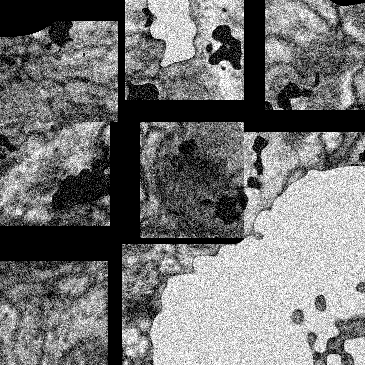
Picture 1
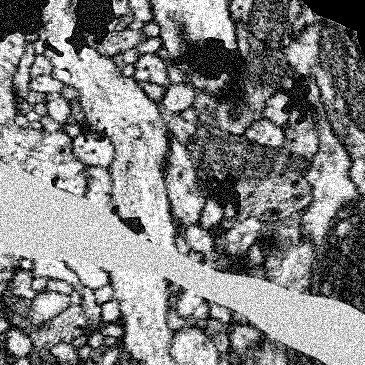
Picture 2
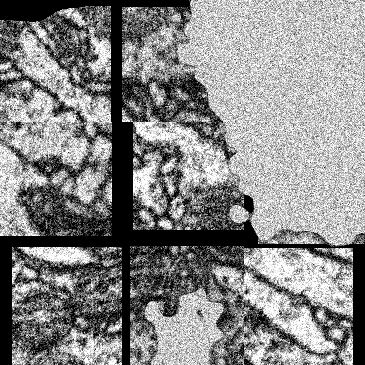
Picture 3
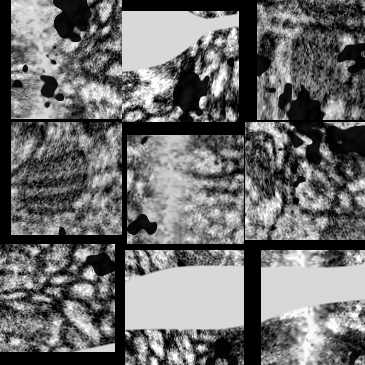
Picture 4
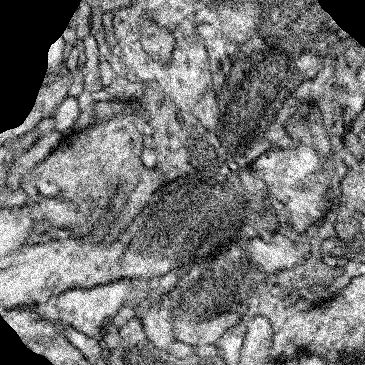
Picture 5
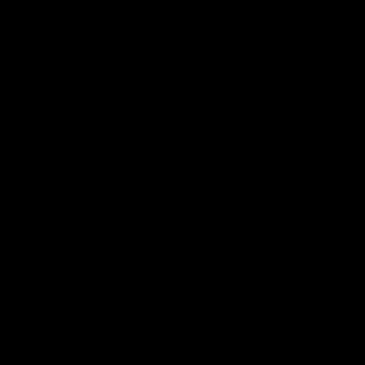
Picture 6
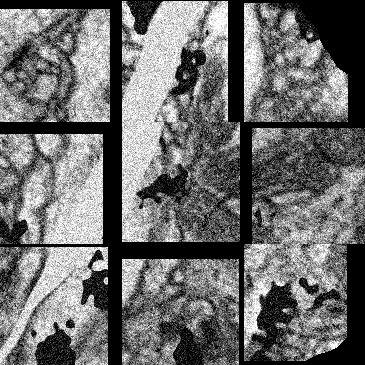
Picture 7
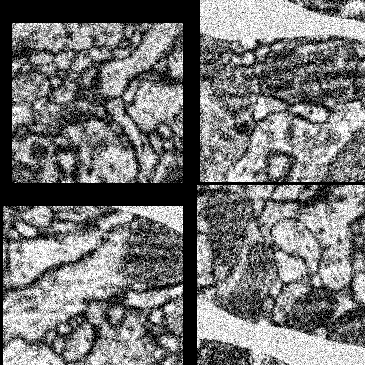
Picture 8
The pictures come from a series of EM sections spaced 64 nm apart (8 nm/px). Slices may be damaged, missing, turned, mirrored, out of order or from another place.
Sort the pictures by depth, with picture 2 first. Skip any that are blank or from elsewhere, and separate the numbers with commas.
2, 7, 3, 8, 5, 1, 4

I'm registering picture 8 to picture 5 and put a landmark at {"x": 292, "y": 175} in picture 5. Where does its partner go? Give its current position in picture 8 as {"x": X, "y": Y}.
{"x": 105, "y": 166}

